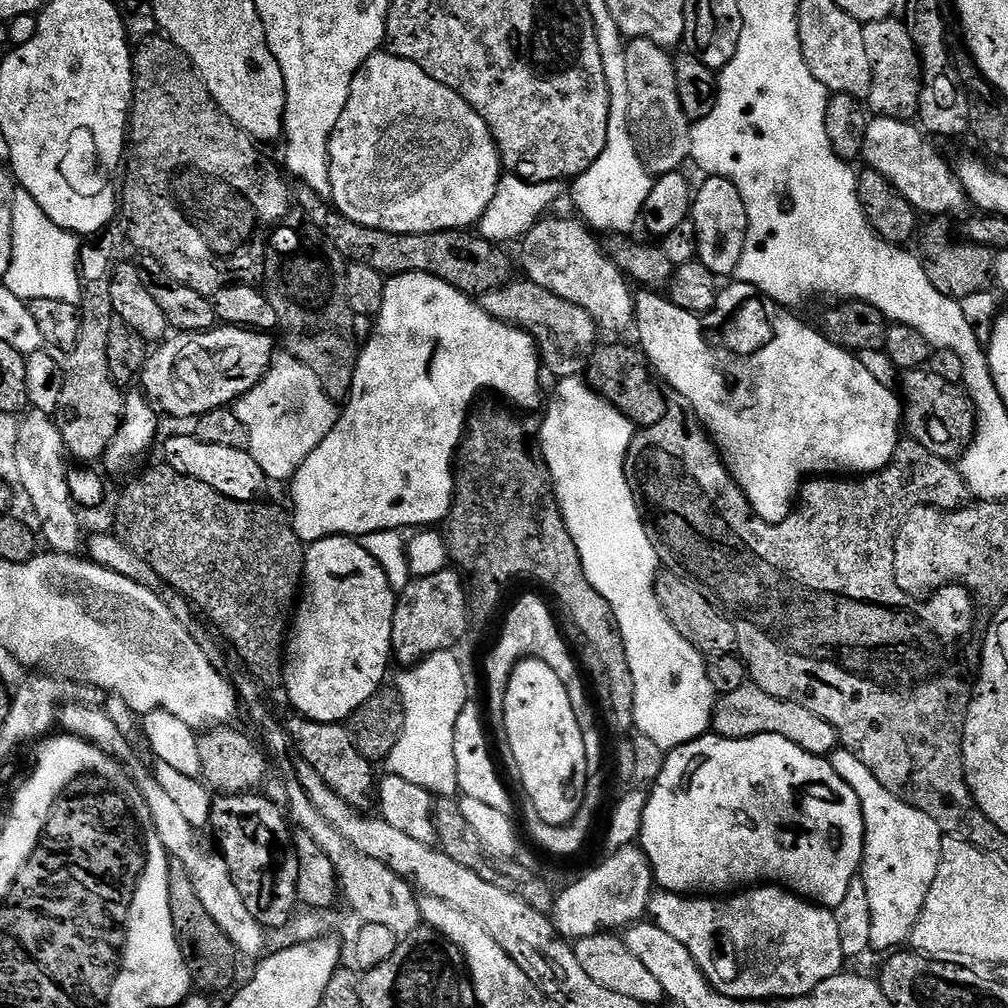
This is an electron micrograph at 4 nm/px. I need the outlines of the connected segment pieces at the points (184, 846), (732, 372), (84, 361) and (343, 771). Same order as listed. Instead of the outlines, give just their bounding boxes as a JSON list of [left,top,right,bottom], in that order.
[[130,760,266,957],[634,282,902,524],[56,292,124,464],[286,715,378,810]]

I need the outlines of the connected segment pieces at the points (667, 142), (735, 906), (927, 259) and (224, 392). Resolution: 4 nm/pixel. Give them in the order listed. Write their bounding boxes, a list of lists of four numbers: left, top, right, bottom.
[[624,38,692,178],[648,886,846,1002],[919,218,996,301],[138,326,277,418]]

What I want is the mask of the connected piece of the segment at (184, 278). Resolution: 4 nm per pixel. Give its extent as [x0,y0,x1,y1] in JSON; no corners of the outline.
[122,34,290,297]

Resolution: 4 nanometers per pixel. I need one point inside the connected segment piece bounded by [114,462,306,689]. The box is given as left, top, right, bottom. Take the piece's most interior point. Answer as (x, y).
(241, 562)

